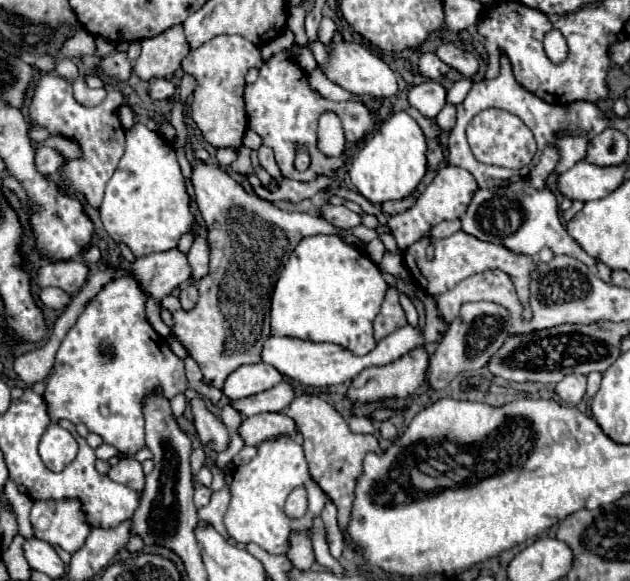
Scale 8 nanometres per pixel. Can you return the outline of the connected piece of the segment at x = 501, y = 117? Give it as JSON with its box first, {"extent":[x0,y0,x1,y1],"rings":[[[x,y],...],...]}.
{"extent":[467,108,537,168],"rings":[[[496,108],[486,109],[471,120],[471,124],[467,126],[467,140],[479,162],[503,168],[527,166],[537,150],[535,138],[531,132],[527,132],[527,126],[517,116]]]}

